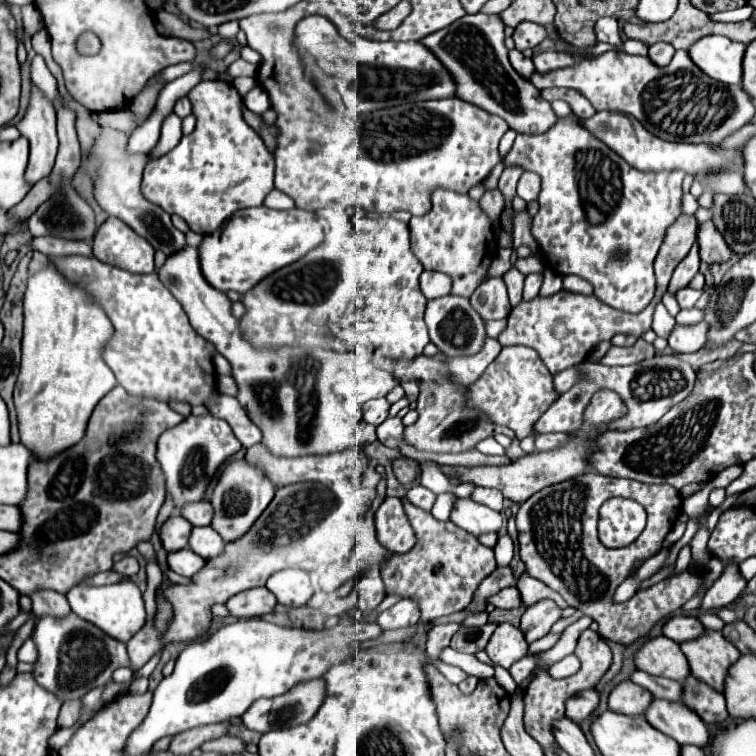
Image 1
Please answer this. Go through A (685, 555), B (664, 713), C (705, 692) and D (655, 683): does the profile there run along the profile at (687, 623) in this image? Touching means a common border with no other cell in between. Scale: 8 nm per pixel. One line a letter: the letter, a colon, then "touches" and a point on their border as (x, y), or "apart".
A: apart
B: apart
C: apart
D: apart

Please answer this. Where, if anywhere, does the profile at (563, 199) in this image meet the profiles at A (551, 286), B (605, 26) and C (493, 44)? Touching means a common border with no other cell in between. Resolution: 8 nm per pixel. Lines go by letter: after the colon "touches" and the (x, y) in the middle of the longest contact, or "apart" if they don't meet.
A: touches (553, 271)
B: apart
C: touches (540, 132)

